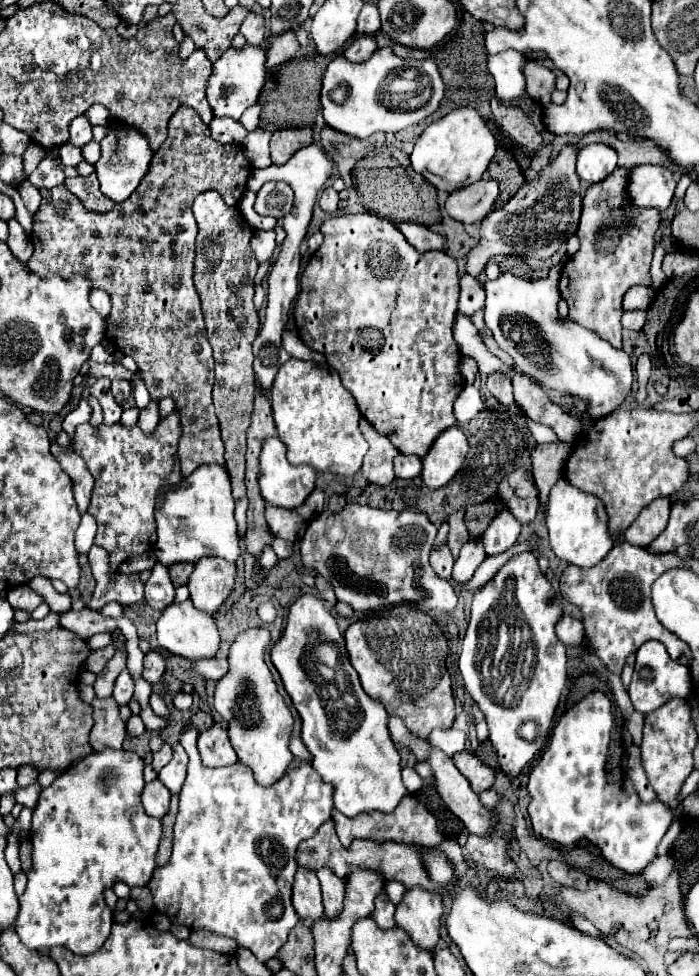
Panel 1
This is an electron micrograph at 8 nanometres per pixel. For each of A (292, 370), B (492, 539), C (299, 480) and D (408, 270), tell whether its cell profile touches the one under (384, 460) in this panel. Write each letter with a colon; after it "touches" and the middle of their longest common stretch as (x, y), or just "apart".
A: touches (364, 439)
B: apart
C: apart
D: touches (380, 433)

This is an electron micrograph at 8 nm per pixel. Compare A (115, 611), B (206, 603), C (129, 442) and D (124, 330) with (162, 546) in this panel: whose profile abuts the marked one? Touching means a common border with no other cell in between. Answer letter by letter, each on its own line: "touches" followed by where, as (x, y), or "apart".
A: apart
B: touches (216, 557)
C: touches (154, 510)
D: touches (204, 464)

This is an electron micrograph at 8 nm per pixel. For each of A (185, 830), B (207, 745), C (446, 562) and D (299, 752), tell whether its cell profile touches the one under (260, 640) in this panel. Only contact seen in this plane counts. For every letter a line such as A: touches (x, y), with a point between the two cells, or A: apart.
A: touches (256, 780)
B: touches (231, 744)
C: apart
D: touches (290, 748)

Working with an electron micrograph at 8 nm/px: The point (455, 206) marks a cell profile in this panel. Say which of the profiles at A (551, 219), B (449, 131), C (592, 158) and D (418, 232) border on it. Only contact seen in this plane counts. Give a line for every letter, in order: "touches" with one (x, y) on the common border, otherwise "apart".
A: touches (487, 215)
B: touches (465, 185)
C: apart
D: apart

